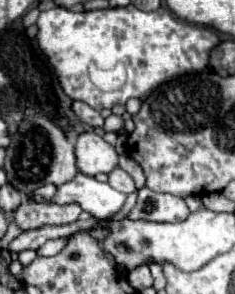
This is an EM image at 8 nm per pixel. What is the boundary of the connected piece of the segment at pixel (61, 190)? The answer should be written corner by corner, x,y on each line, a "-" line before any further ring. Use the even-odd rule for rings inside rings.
78,173
76,179
60,185
60,187
44,185
44,187
36,189
34,201
60,203
60,205
76,201
84,211
92,213
98,219
106,219
106,217
120,213
120,209
126,201
126,195
112,189
108,183
100,183
94,177

